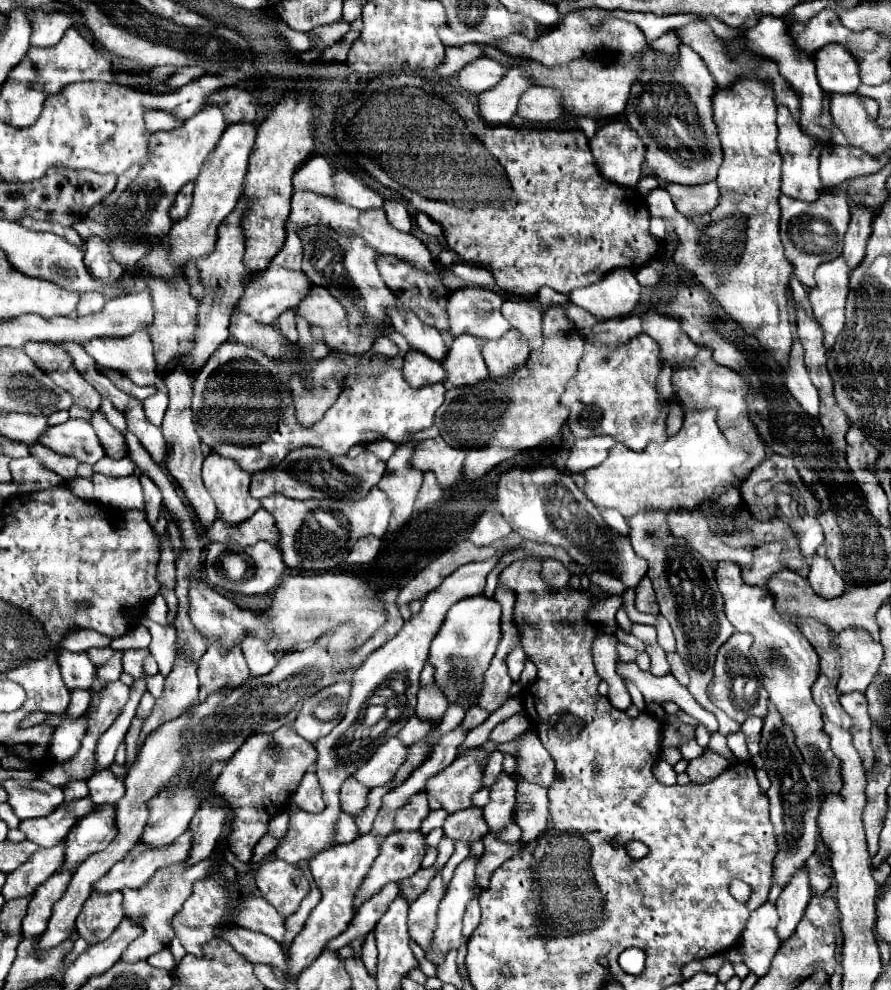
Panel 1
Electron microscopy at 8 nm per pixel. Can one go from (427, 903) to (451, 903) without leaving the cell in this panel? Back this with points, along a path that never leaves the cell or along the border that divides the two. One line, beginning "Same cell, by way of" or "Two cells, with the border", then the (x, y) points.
Two cells, with the border (445, 955), (431, 951), (431, 943), (432, 938), (435, 937), (437, 913), (440, 902), (445, 896), (446, 888)

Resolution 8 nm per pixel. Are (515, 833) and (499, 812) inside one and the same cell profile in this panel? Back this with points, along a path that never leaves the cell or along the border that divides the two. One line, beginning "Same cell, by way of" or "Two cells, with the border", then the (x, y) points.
Two cells, with the border (497, 834), (504, 826), (507, 826), (507, 823), (511, 822), (514, 818)

